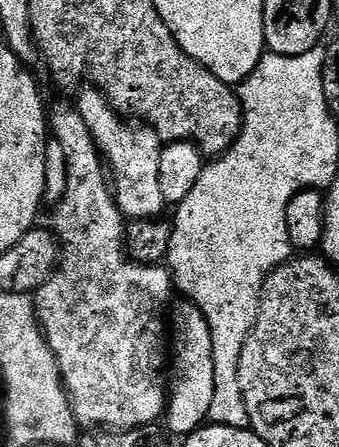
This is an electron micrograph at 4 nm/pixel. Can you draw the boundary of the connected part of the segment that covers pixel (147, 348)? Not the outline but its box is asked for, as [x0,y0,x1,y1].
[35,109,174,431]

